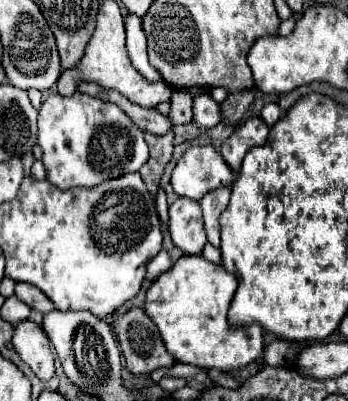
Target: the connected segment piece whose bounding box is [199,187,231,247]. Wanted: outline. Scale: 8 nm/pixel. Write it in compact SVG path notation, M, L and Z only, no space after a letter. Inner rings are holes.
M217 187L217 191L209 191L205 193L205 197L199 199L207 241L215 247L219 247L219 215L227 207L229 195L231 195L231 187Z

